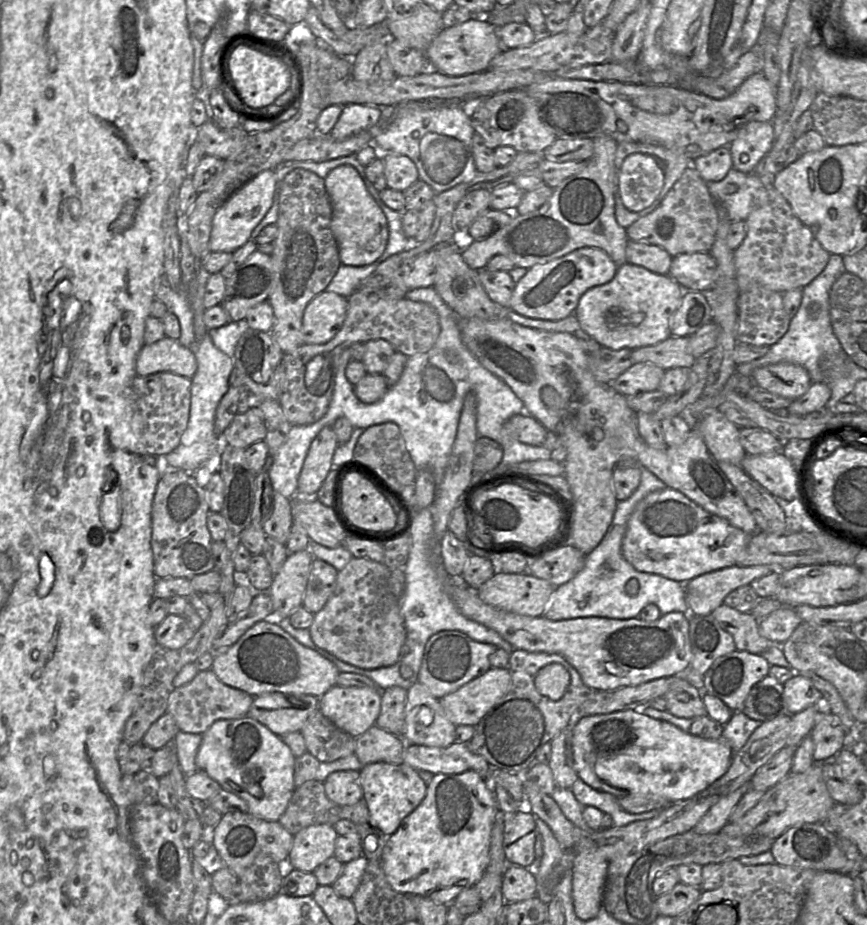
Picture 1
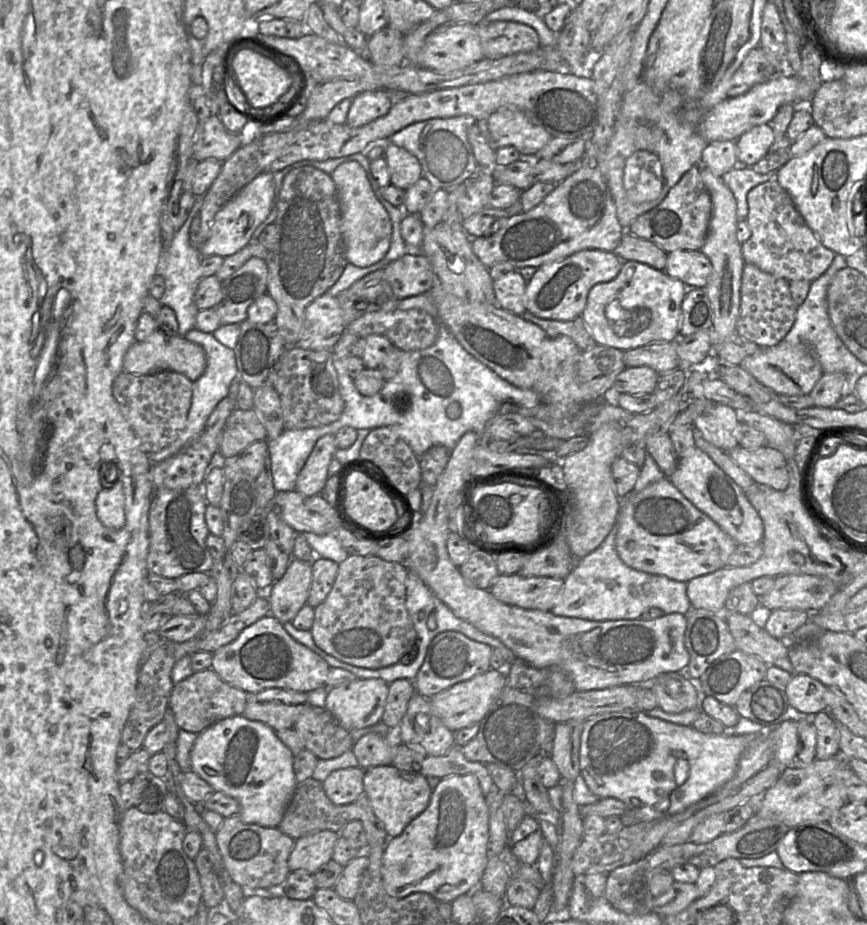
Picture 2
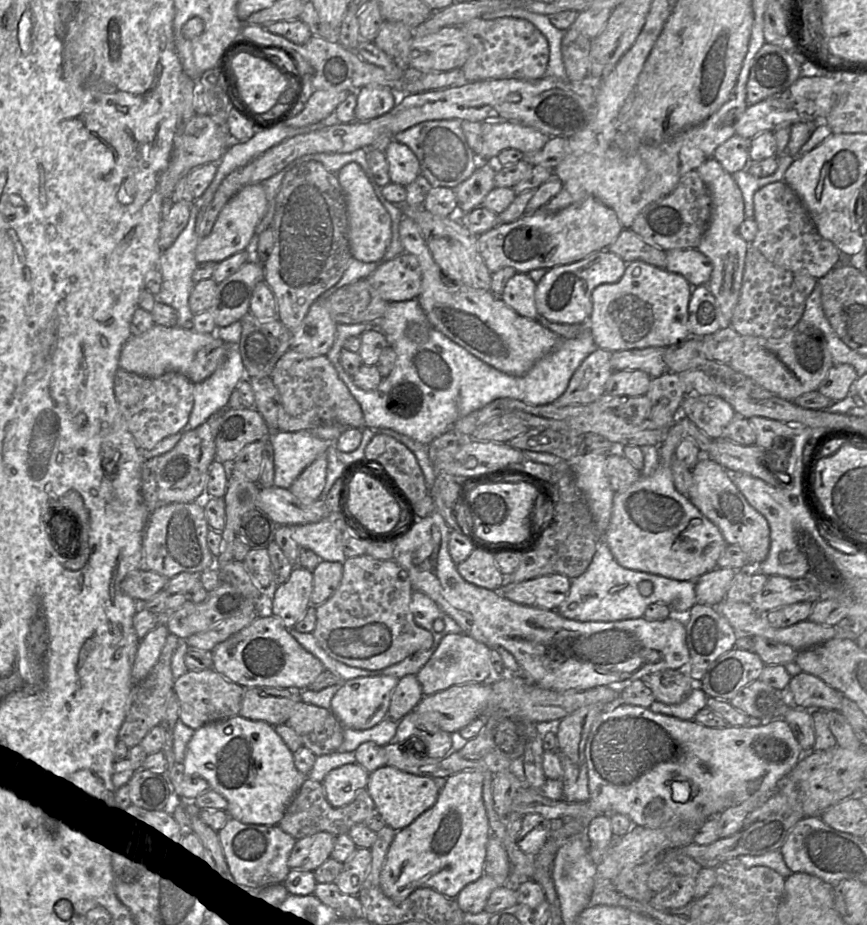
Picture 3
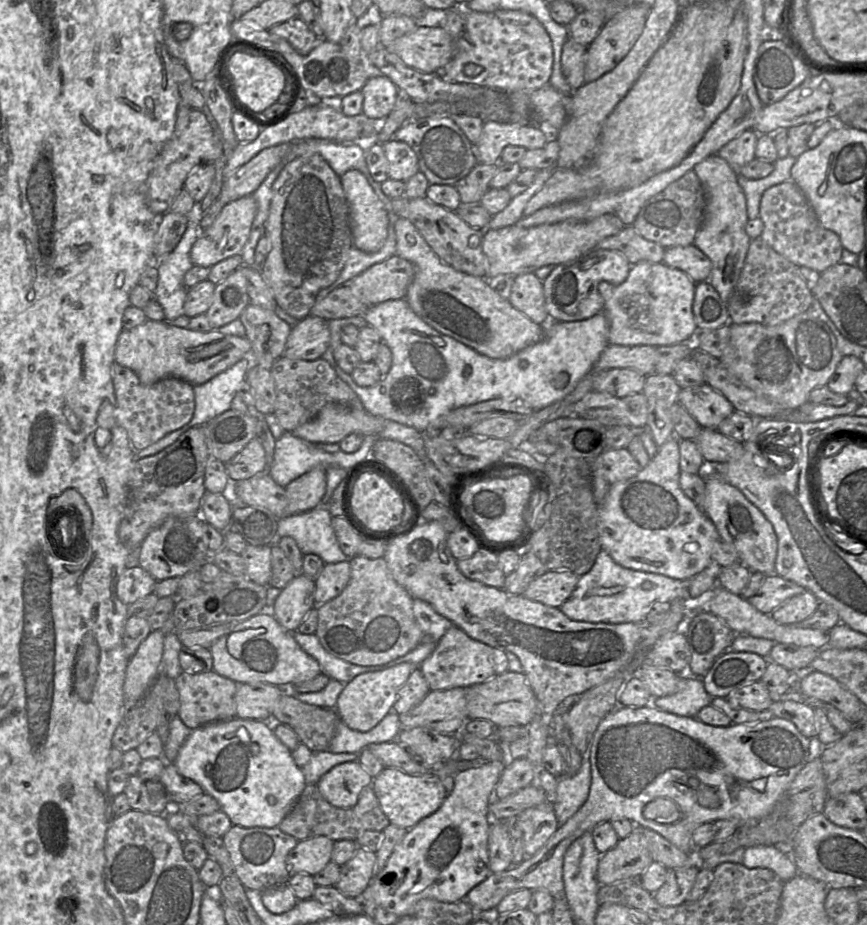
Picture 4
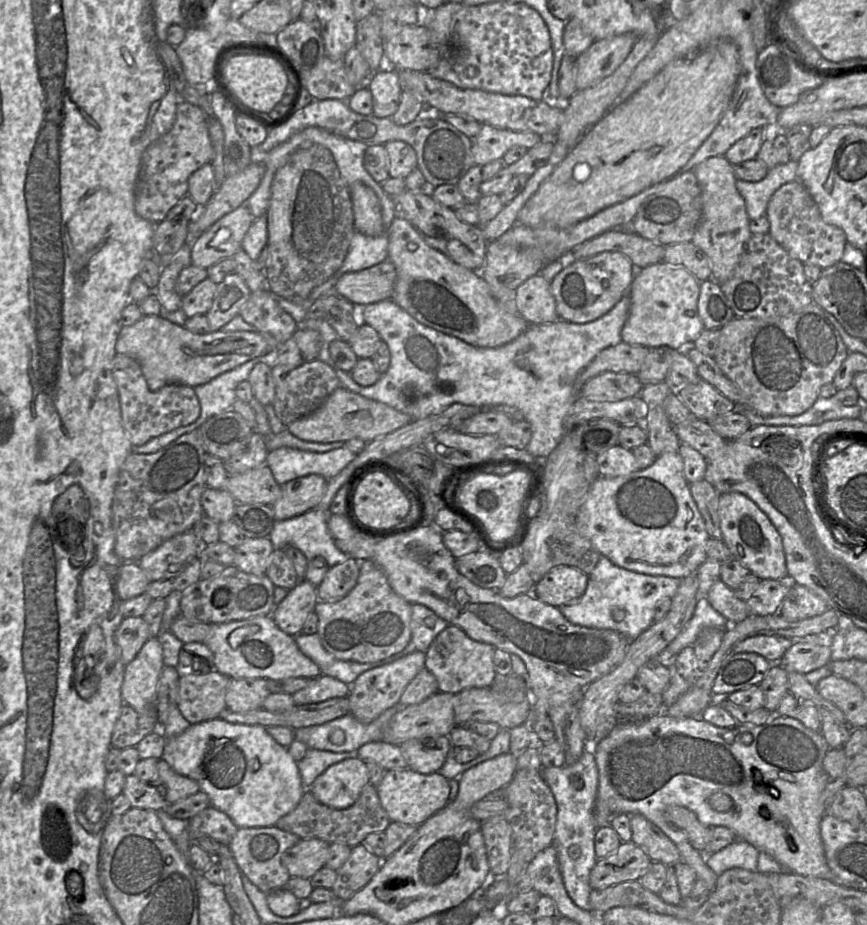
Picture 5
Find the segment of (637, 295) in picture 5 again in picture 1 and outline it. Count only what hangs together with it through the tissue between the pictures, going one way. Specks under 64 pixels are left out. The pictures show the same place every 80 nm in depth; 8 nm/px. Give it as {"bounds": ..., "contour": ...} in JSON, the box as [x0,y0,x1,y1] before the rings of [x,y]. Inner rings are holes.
{"bounds":[574,262,684,350],"contour":[[[626,262],[618,267],[609,283],[593,287],[581,297],[574,315],[582,329],[602,347],[634,350],[656,345],[672,336],[671,321],[684,292],[669,275],[659,275]]]}

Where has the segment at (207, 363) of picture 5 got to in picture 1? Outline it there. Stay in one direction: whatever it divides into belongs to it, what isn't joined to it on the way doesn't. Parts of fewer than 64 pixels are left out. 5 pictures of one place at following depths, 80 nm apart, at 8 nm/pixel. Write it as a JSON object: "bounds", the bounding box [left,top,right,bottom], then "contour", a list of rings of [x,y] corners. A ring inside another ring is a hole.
{"bounds":[135,337,197,379],"contour":[[[164,337],[140,350],[135,365],[138,376],[171,372],[191,379],[197,371],[195,353],[176,339]]]}

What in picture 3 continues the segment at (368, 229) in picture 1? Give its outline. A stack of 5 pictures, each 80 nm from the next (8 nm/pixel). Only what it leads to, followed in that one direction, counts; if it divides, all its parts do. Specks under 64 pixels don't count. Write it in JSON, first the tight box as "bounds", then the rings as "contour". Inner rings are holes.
{"bounds":[336,163,392,263],"contour":[[[358,163],[346,164],[336,175],[347,201],[352,257],[365,263],[379,261],[389,248],[392,239],[390,215],[379,201],[366,173]]]}

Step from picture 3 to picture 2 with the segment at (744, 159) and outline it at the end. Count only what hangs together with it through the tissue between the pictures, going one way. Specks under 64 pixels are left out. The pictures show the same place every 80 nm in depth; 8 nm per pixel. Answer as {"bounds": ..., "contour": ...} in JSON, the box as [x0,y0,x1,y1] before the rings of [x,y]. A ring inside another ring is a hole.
{"bounds":[701,141,738,177],"contour":[[[718,141],[707,145],[702,153],[701,166],[708,168],[718,177],[738,166],[735,141]]]}

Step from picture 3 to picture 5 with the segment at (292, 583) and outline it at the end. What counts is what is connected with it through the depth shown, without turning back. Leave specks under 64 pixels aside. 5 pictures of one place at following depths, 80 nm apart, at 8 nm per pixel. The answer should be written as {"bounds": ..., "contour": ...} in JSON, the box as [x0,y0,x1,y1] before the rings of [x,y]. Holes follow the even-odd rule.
{"bounds":[271,579,319,636],"contour":[[[302,579],[286,597],[275,606],[271,617],[280,630],[290,636],[302,633],[302,628],[319,602],[317,587]]]}

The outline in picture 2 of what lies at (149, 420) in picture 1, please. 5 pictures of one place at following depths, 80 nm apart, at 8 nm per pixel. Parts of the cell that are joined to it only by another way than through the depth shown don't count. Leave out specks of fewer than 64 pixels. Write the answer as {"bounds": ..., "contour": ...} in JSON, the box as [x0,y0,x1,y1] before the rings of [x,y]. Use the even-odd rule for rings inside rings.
{"bounds":[112,370,193,453],"contour":[[[172,370],[147,375],[122,371],[113,382],[112,393],[142,449],[146,453],[155,453],[174,442],[184,429],[191,406],[193,382]]]}

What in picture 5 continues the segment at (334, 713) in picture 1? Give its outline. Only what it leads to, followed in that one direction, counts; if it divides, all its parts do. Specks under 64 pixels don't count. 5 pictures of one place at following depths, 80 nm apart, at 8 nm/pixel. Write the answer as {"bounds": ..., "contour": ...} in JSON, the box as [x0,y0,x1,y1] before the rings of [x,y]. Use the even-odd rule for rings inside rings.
{"bounds":[347,651,425,724],"contour":[[[416,651],[392,663],[360,674],[350,685],[347,696],[350,705],[349,713],[362,724],[369,724],[377,719],[384,711],[399,703],[406,686],[425,667],[425,658],[425,652]]]}

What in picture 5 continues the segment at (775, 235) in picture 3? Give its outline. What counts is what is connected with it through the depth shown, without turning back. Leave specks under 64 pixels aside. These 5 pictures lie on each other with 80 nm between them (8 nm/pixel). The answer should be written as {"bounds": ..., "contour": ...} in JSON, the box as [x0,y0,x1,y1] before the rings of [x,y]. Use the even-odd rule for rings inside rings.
{"bounds":[765,181,847,269],"contour":[[[801,181],[781,186],[769,200],[765,216],[770,224],[769,234],[801,263],[825,269],[841,260],[847,242],[844,231],[823,220],[819,208]]]}

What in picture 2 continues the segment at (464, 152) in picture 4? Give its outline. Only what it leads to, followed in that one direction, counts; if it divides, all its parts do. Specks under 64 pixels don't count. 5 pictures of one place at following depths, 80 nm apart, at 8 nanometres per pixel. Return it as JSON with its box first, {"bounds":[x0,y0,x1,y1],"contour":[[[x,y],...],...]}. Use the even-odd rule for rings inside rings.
{"bounds":[387,115,479,190],"contour":[[[468,115],[433,118],[413,123],[393,134],[387,141],[406,149],[421,164],[422,175],[434,189],[451,190],[467,182],[479,171],[468,140],[468,128],[477,121]]]}

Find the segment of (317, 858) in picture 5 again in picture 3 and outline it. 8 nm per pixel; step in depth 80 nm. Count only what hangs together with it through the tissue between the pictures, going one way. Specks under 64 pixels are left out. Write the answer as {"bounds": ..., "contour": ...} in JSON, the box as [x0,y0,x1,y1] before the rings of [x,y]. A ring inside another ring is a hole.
{"bounds":[288,832,336,872],"contour":[[[319,832],[296,840],[288,858],[289,868],[314,872],[331,857],[335,840],[336,837],[328,832]]]}

